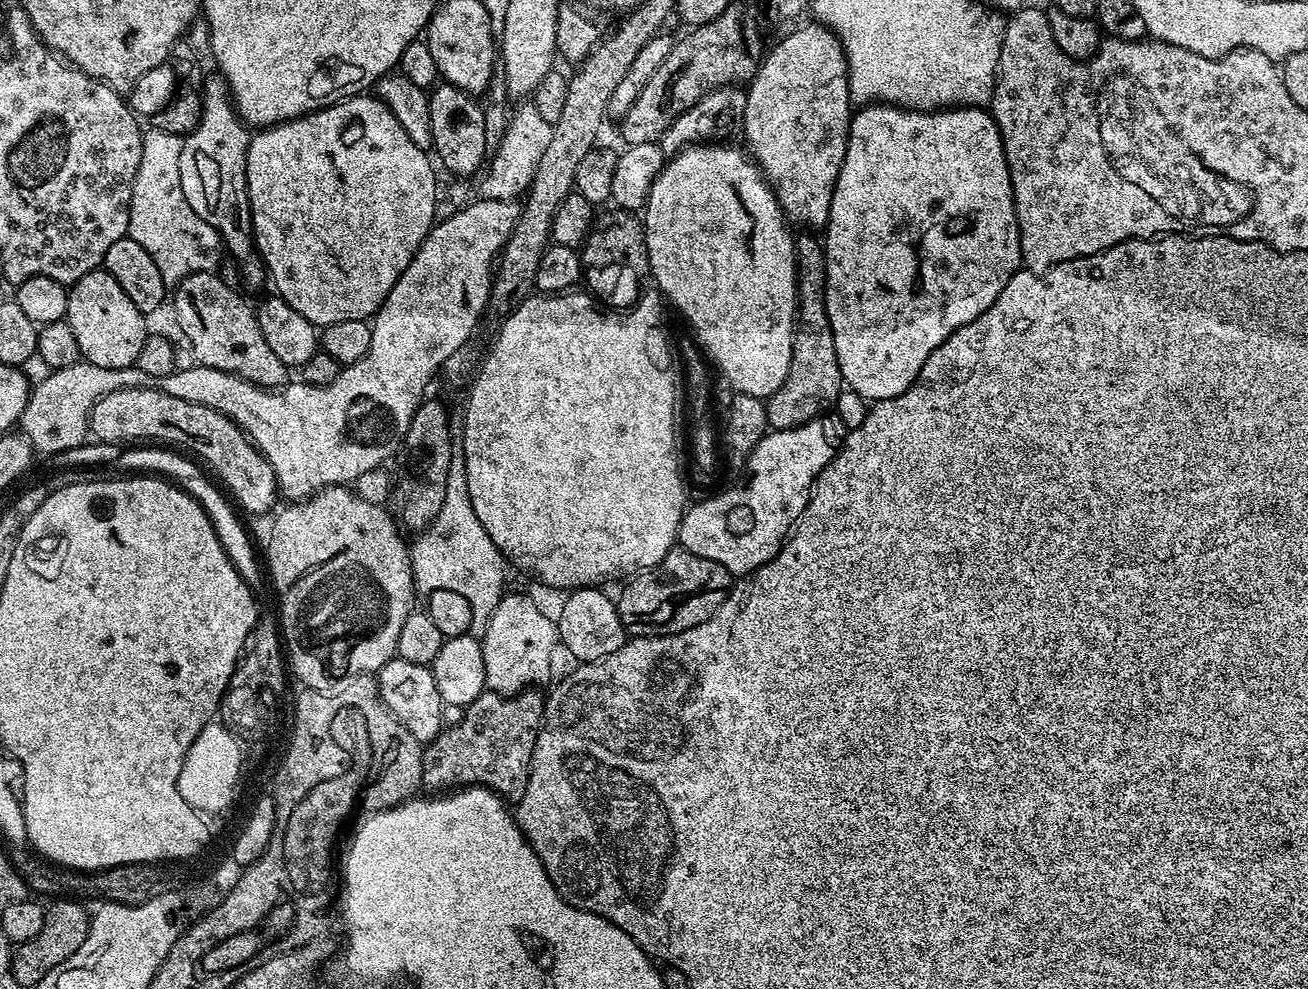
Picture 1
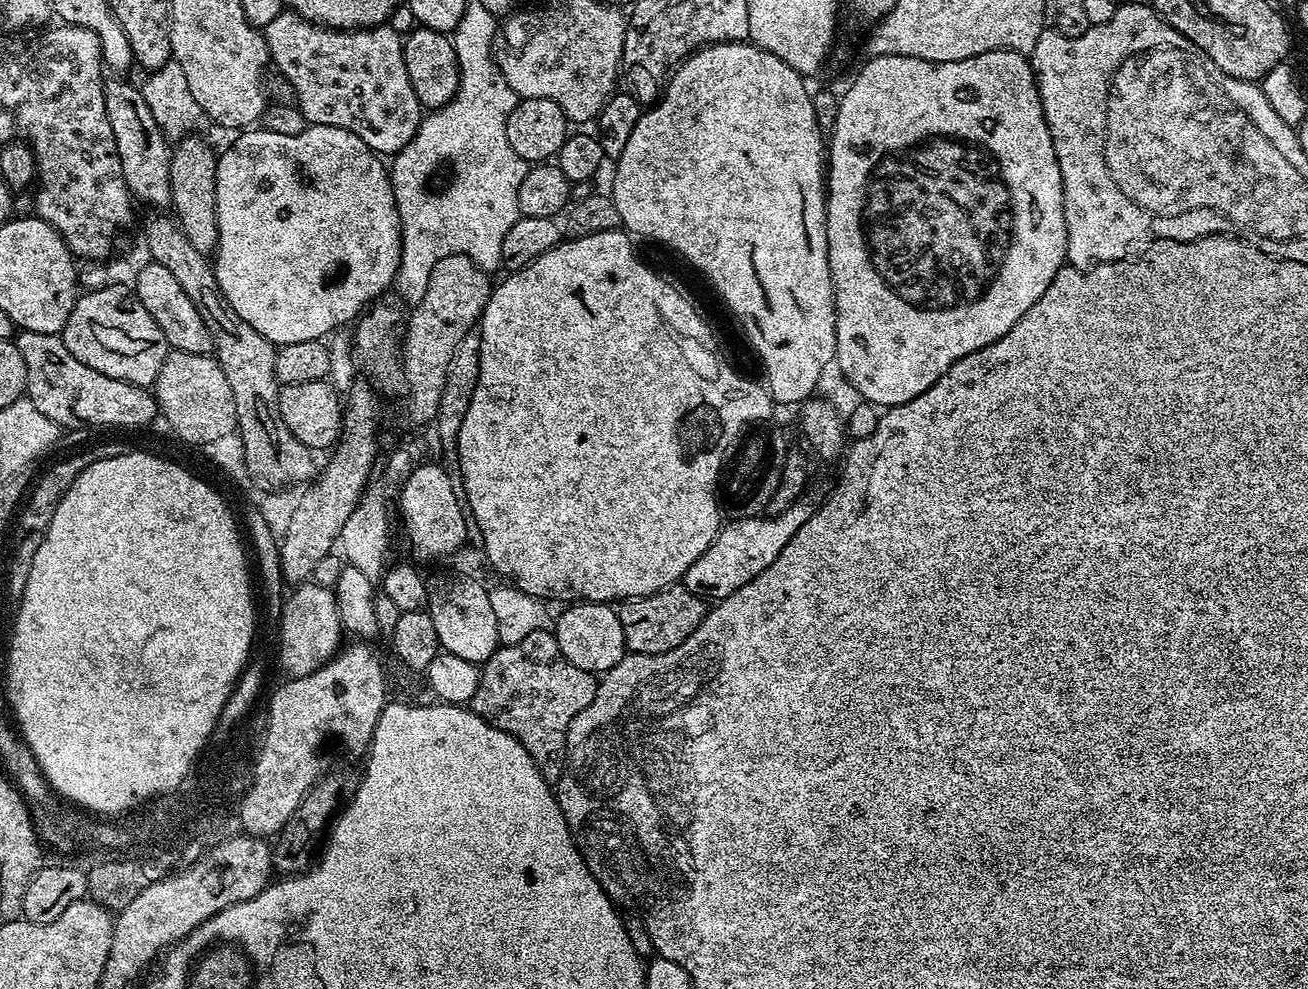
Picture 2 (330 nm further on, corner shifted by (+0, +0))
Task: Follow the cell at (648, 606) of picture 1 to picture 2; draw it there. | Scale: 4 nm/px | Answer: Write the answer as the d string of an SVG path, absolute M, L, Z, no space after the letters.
M683 586L664 588L649 596L634 596L619 605L624 647L629 653L662 654L674 650L701 622L704 621L706 604L701 597L690 594Z

